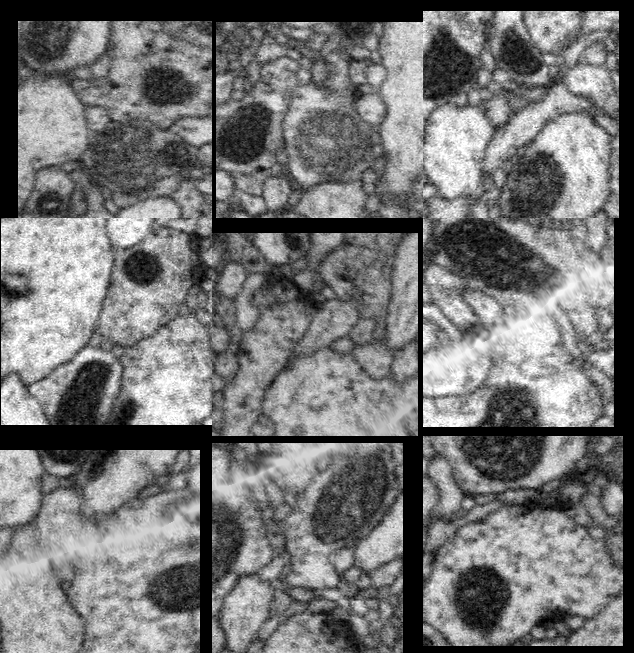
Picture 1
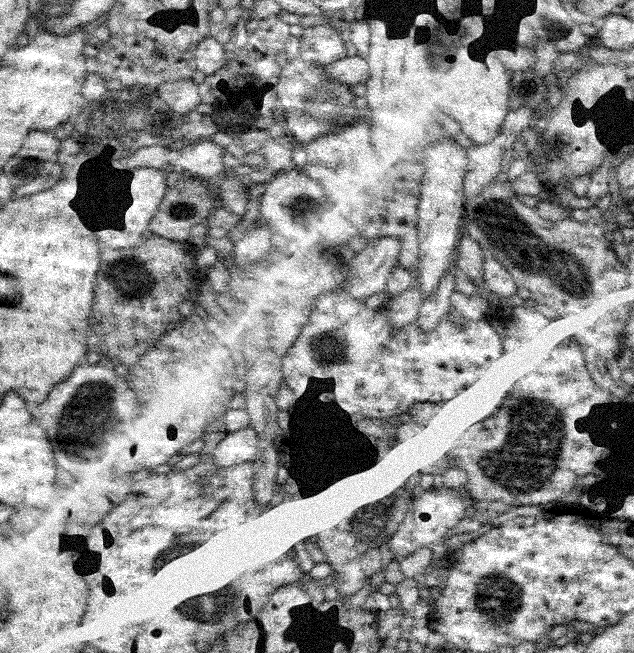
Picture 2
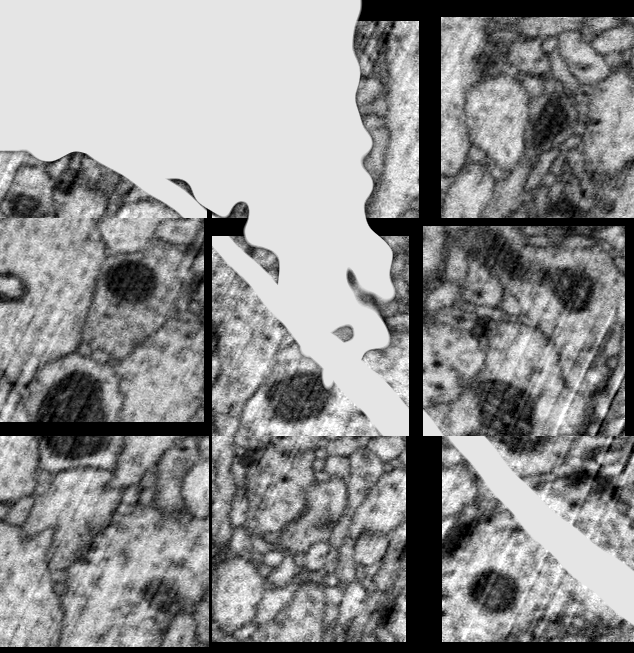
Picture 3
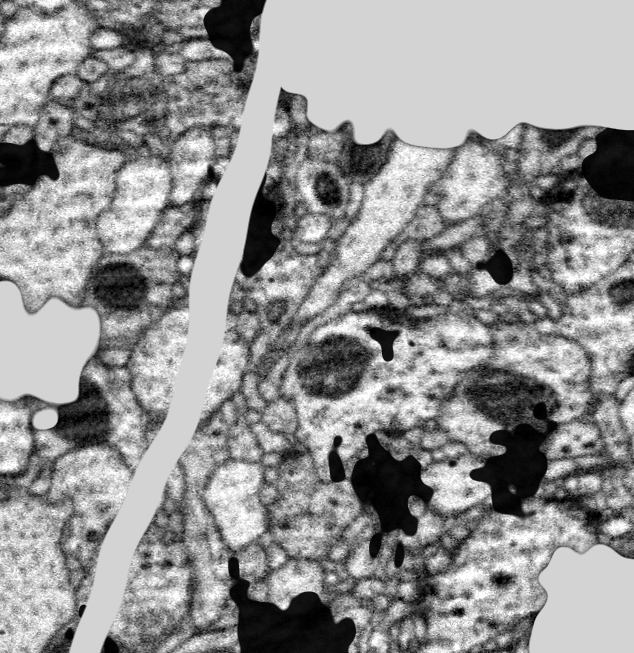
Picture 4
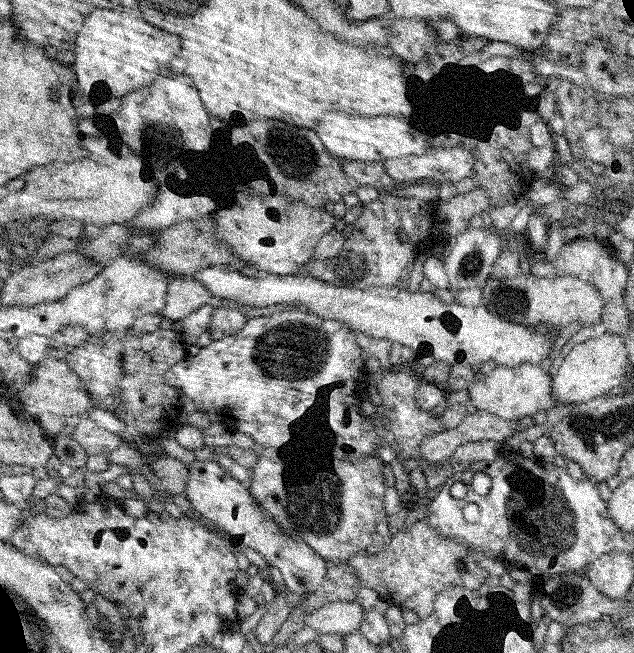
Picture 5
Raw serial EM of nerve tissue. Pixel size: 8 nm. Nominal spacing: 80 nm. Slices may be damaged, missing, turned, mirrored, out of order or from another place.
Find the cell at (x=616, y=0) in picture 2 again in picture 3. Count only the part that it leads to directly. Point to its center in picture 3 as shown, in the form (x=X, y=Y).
(x=612, y=41)

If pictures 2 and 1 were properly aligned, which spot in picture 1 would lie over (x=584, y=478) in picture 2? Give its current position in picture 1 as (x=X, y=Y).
(x=563, y=462)

